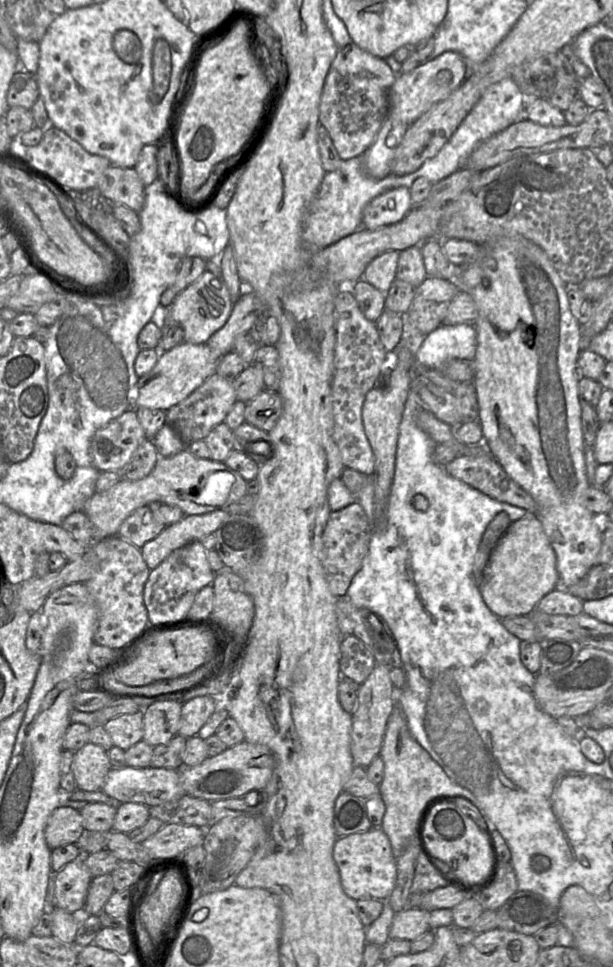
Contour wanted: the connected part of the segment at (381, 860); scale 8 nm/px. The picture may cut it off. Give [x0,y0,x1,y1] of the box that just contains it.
[333,827,397,901]

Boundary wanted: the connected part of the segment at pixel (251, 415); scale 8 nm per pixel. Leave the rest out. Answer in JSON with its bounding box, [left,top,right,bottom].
[245,390,283,432]

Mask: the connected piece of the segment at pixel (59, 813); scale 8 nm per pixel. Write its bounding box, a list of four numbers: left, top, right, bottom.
[44,806,83,850]

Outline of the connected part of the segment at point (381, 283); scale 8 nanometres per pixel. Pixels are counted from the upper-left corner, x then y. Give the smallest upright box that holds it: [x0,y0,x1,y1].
[362,251,398,294]

